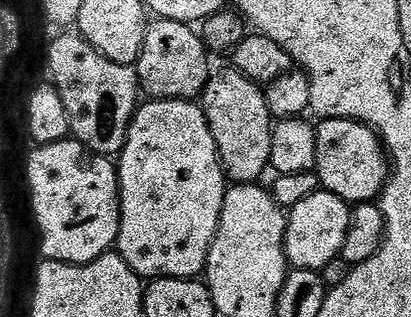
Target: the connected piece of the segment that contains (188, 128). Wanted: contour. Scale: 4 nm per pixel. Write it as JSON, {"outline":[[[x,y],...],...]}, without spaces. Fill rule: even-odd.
{"outline":[[[153,99],[144,101],[136,108],[136,115],[128,130],[124,149],[118,156],[118,174],[120,177],[120,232],[116,238],[118,254],[130,265],[130,269],[145,280],[153,279],[196,279],[207,268],[208,254],[218,229],[218,221],[224,204],[226,176],[220,164],[220,154],[214,145],[214,133],[210,133],[210,125],[204,116],[203,106],[199,102],[186,99]]]}

